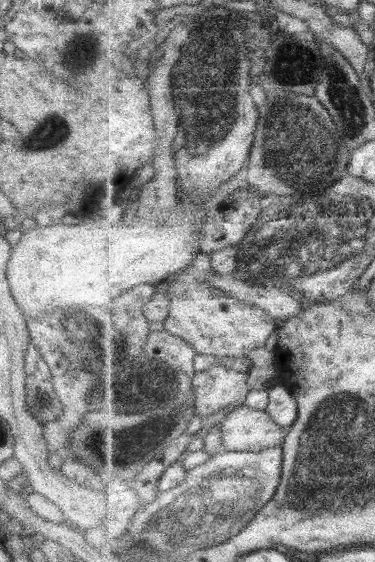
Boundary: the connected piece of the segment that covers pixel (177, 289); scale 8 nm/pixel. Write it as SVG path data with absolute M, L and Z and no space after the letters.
M200 252L195 257L195 260L193 260L192 264L187 267L183 272L178 274L177 276L179 279L177 279L178 283L175 284L174 287L171 287L171 298L167 299L167 306L169 307L167 317L164 320L165 325L165 331L173 334L174 336L180 337L183 340L186 340L189 344L192 344L200 354L206 354L209 356L217 356L220 357L220 362L222 358L232 357L233 359L242 359L244 356L249 357L251 352L254 350L257 350L258 348L263 348L267 346L267 342L271 340L271 336L273 334L277 333L280 327L280 322L276 320L274 316L271 316L264 308L258 307L257 305L254 305L253 303L245 302L244 300L241 300L240 298L235 298L230 296L227 292L223 290L219 290L218 288L214 288L214 286L208 286L206 282L208 281L208 276L211 273L217 273L214 270L213 266L213 257L206 252Z

